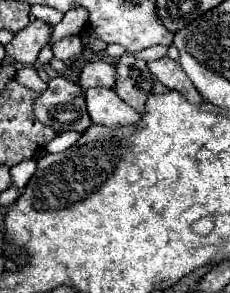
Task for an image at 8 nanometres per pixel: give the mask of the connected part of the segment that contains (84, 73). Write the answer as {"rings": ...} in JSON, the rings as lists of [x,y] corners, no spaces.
{"rings":[[[90,61],[80,71],[80,87],[112,87],[114,85],[114,65],[110,61]]]}

